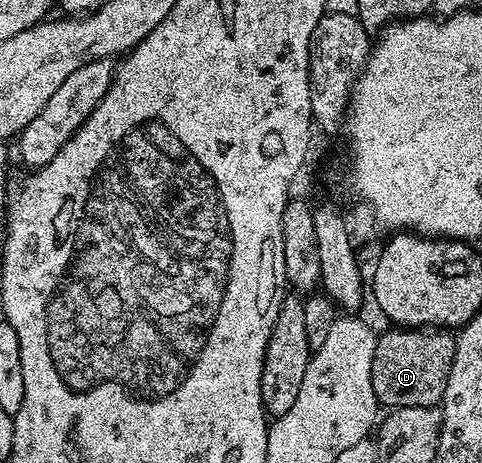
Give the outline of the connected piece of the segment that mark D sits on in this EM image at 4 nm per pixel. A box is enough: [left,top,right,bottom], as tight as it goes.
[373,328,456,409]

